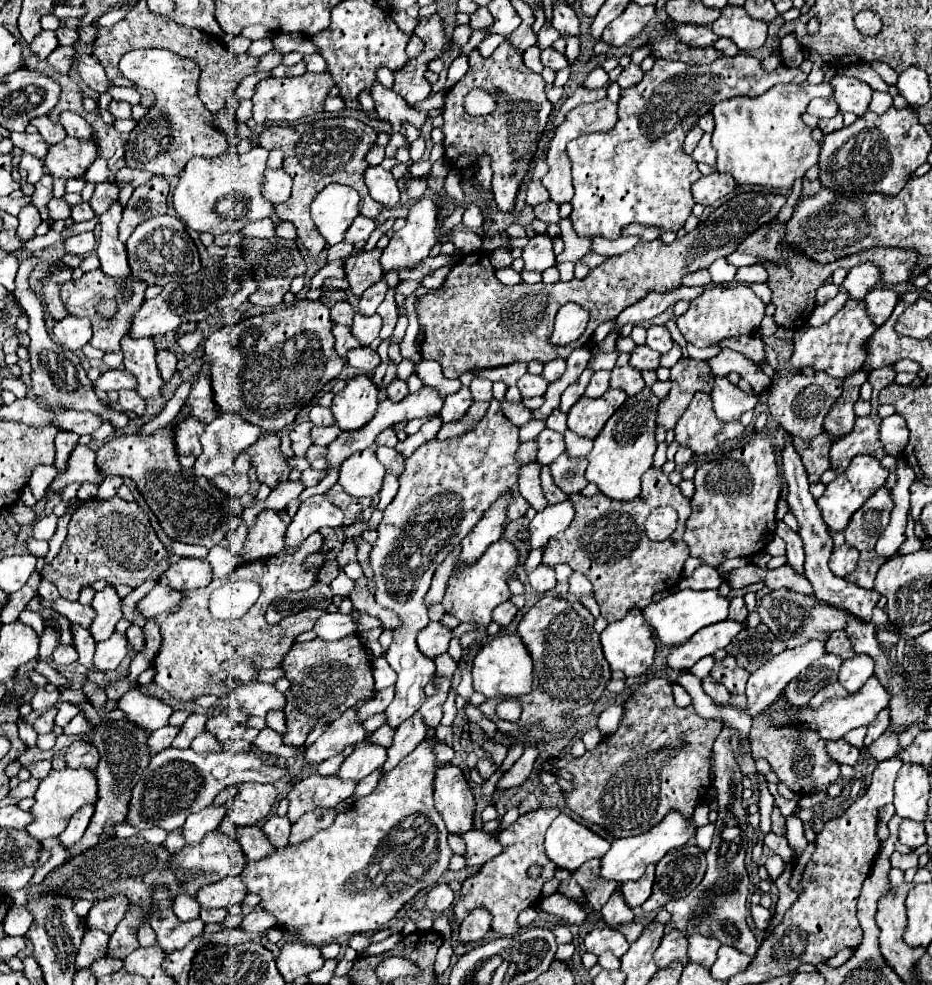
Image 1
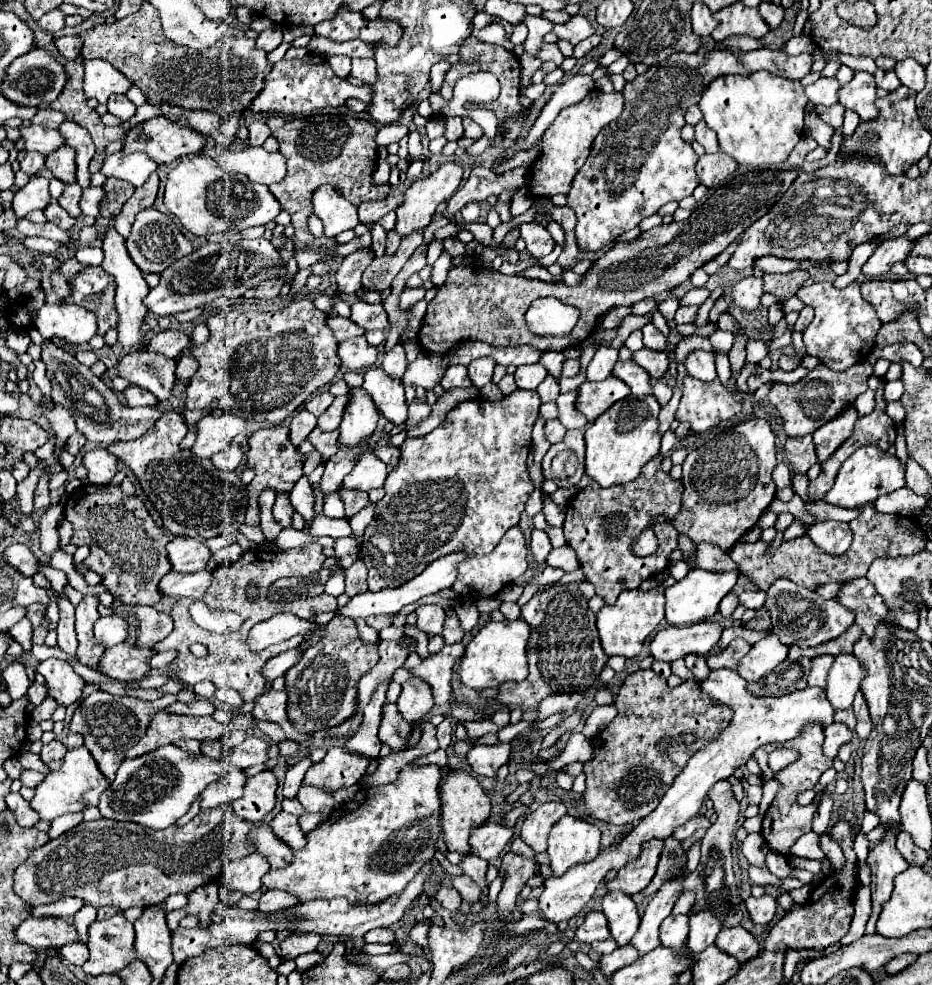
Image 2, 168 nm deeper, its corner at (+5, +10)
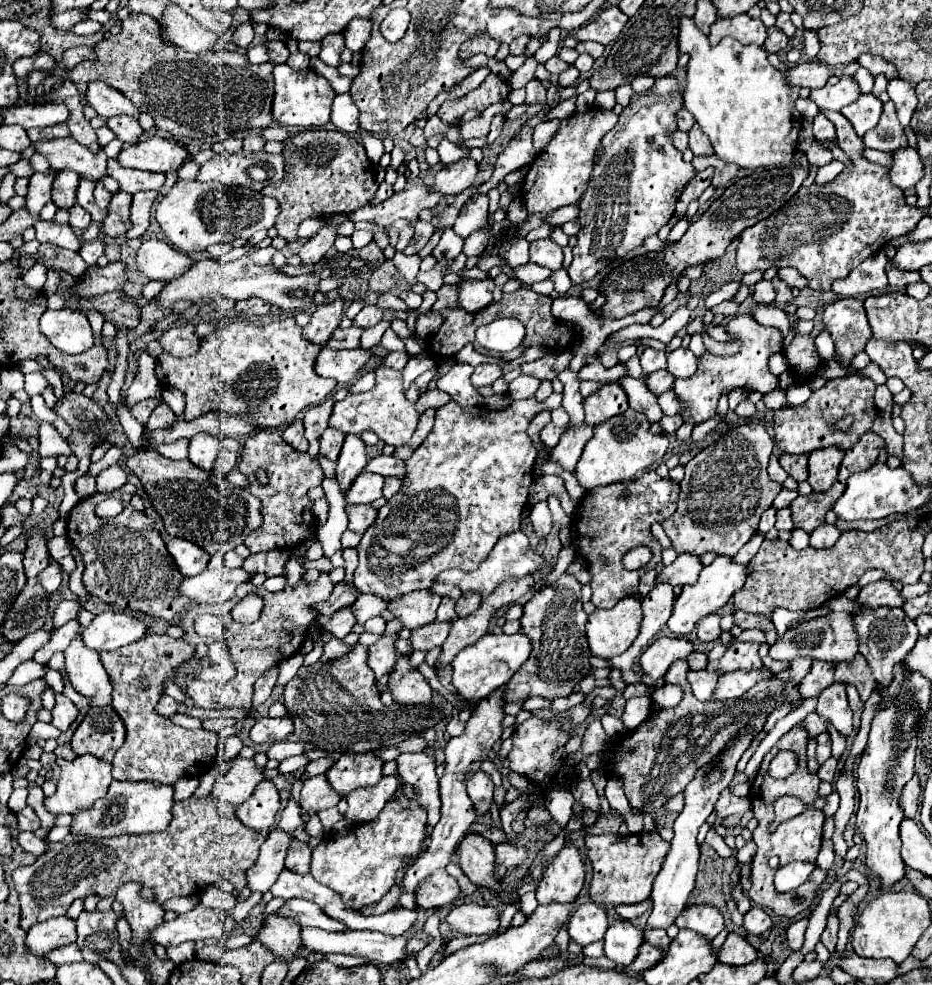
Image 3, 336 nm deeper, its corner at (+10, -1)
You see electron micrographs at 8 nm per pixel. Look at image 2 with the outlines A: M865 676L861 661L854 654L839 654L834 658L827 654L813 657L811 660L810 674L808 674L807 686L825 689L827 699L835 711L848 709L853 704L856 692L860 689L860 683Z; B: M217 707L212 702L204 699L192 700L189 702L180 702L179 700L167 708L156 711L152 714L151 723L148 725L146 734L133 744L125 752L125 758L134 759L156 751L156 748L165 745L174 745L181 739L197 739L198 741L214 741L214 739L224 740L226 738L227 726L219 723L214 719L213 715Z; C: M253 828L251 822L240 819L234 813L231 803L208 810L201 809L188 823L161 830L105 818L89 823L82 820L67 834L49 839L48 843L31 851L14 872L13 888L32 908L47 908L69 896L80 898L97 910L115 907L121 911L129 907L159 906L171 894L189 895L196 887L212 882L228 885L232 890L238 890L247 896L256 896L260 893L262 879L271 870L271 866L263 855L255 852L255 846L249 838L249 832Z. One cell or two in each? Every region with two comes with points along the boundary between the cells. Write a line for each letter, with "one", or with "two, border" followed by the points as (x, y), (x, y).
A: two, border (834, 658), (827, 671), (825, 688)
B: two, border (166, 710), (177, 714), (212, 716)
C: two, border (254, 852), (230, 861), (221, 872), (220, 881)

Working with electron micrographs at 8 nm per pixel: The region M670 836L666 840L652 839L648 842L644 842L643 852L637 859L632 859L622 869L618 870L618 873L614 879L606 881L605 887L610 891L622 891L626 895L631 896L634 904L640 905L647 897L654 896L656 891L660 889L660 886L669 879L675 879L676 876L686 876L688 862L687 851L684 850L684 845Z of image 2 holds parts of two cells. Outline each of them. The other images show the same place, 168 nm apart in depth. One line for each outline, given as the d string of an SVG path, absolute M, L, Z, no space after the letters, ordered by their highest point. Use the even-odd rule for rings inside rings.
M673 836L664 840L664 850L660 854L654 878L642 891L631 896L634 904L640 905L647 897L654 896L656 891L660 889L660 886L669 879L687 875L687 851L684 850L684 845L680 842Z
M654 838L644 842L640 856L619 869L614 879L606 881L605 887L608 892L622 891L632 896L642 891L654 878L662 850L664 850L664 840Z

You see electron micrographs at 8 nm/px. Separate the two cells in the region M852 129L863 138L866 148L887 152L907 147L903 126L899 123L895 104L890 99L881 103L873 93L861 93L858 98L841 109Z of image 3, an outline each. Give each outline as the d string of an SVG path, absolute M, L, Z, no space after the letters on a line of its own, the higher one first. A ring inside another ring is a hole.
M861 93L852 104L844 106L841 113L852 124L855 133L863 137L866 132L877 126L881 117L882 106L883 103L873 93Z
M891 99L883 103L877 126L866 132L862 138L866 148L887 152L890 155L899 147L908 146L904 128L899 123L895 104Z

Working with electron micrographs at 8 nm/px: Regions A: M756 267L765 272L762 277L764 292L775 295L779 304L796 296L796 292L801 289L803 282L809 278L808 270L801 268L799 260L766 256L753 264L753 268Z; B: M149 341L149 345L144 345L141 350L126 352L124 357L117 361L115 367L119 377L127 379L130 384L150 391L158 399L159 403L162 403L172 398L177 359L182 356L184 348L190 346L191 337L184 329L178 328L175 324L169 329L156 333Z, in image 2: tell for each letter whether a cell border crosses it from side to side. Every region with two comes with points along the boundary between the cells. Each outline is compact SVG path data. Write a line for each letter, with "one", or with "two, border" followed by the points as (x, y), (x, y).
A: two, border (801, 269), (792, 272), (765, 274)
B: two, border (147, 346), (149, 350), (158, 351), (176, 360)

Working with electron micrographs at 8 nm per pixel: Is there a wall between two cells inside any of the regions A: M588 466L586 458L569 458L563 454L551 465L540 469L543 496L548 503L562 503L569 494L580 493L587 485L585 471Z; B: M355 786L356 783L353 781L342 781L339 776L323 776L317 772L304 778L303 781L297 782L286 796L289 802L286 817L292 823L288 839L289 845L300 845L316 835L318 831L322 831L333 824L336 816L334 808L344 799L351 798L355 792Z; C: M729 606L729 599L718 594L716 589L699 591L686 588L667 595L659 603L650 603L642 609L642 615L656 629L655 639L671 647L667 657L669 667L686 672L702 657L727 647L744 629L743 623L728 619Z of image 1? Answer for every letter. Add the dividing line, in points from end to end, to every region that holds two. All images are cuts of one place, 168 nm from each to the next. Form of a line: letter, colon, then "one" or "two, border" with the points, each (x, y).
A: two, border (549, 466), (548, 468), (555, 484), (567, 495)
B: two, border (333, 809), (313, 809), (303, 814), (292, 824)
C: two, border (727, 618), (699, 628), (686, 641), (671, 648)

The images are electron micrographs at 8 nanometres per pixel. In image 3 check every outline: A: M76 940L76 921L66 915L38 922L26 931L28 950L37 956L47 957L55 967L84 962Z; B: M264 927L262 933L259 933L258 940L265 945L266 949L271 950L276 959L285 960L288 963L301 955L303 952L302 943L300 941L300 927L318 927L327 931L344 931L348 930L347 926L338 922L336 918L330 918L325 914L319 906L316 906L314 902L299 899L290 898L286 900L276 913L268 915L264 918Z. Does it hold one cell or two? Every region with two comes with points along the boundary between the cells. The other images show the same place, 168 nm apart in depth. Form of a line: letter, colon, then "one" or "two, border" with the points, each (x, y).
A: two, border (75, 943), (73, 942), (54, 949), (47, 956)
B: two, border (276, 912), (280, 916), (293, 920), (299, 927)

